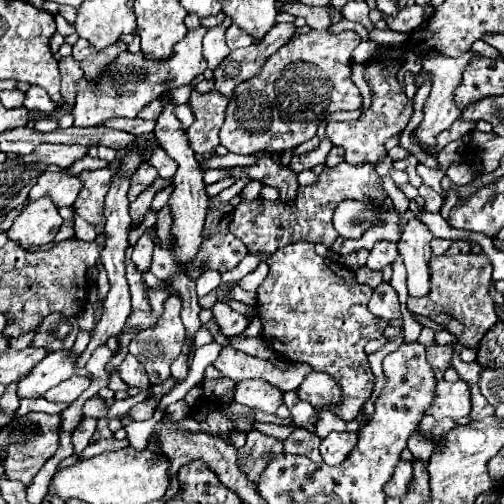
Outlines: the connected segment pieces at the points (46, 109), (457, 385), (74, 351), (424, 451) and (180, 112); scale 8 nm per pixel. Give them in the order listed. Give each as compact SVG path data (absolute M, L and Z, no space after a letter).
M31 86L27 92L25 92L25 102L23 102L25 108L29 110L41 111L46 114L51 113L57 107L57 102L49 100L47 92L39 86Z
M465 380L457 382L439 382L439 388L435 390L435 404L425 412L433 416L435 420L441 418L453 418L459 420L463 416L469 416L471 412L471 392L469 384Z
M80 330L77 334L76 340L72 348L68 351L71 356L78 356L85 351L90 341L90 333L85 330Z
M415 432L415 436L411 436L407 448L411 450L411 454L413 454L415 460L425 462L425 466L427 466L429 458L431 458L431 454L433 454L433 444L431 444L429 438L421 438L419 432Z
M189 104L177 106L177 108L175 108L175 114L179 116L179 122L183 124L183 128L189 128L189 126L193 124L193 120L195 120L195 114L193 114L193 110L191 110Z

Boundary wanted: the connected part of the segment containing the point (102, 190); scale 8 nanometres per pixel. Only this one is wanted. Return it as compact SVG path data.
M109 168L79 174L79 178L83 180L83 192L79 192L73 208L83 220L91 222L97 232L103 232L103 226L105 226L103 200L111 186L111 176L113 174Z

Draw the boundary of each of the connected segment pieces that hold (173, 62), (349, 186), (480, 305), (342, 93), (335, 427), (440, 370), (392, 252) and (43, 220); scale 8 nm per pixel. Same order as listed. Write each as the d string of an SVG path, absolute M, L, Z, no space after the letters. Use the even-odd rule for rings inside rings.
M203 26L187 32L187 36L179 44L175 44L171 60L161 60L159 64L155 64L155 60L143 60L141 52L131 54L127 50L115 60L115 64L111 64L111 68L107 68L107 80L99 80L99 84L89 84L81 78L81 82L77 84L77 102L71 108L71 114L75 118L73 126L101 126L111 118L135 118L141 108L157 100L165 90L189 84L195 76L207 70L207 60L201 54L201 40L205 32L207 28Z
M341 162L335 168L323 168L317 182L313 186L303 186L297 192L297 198L293 202L261 202L261 204L239 204L235 208L235 216L231 220L231 232L249 248L249 252L265 252L273 254L277 248L283 248L293 242L323 242L325 246L331 246L337 238L337 232L333 228L333 212L343 200L357 200L367 204L381 204L387 198L387 192L383 190L381 176L375 172L371 164L363 166L351 166L347 162Z
M483 252L465 256L433 256L429 260L429 272L431 272L431 290L423 298L409 296L407 298L409 312L429 316L437 324L449 328L449 332L455 334L463 346L477 348L485 332L499 320L495 314L495 304L489 294L491 262Z
M285 2L283 12L289 12L293 16L303 16L307 20L307 26L311 31L297 36L289 44L285 44L279 52L269 56L269 60L263 64L263 68L243 84L239 84L229 100L227 112L225 112L225 124L221 128L221 144L235 152L235 154L257 154L263 150L277 150L285 152L289 148L295 148L307 140L311 140L317 134L319 124L323 118L327 118L333 112L353 112L361 108L361 94L359 88L351 82L351 52L359 46L361 38L353 30L343 31L334 35L327 32L327 26L331 26L331 6L309 6L303 2Z
M325 408L317 409L316 415L318 417L316 423L316 435L319 436L319 438L321 439L325 438L332 431L356 432L359 430L359 419L353 419L345 424L343 420L341 420L334 413Z
M433 344L433 346L427 348L427 362L435 368L437 380L441 380L445 370L451 366L451 358L453 358L453 348L451 346Z
M377 242L367 258L367 268L371 270L383 270L385 266L389 266L395 258L397 258L397 244L393 242Z
M43 196L31 202L9 228L9 240L19 242L21 246L31 244L49 244L55 240L63 218L59 216L59 208L51 198Z

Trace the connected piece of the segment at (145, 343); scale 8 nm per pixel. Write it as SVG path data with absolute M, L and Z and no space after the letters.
M169 296L163 304L163 314L157 318L155 326L139 332L129 344L129 352L145 366L151 384L159 384L159 382L167 380L171 376L171 370L169 370L171 362L181 354L181 348L185 342L185 328L181 324L181 316L179 316L181 310L183 310L183 302L175 296Z

